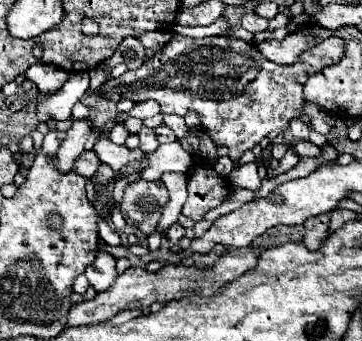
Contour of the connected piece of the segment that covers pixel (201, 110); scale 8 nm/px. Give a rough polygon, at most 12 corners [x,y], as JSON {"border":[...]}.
{"border":[[173,36],[97,96],[197,112],[233,164],[303,114],[341,38],[291,66],[233,36]]}

